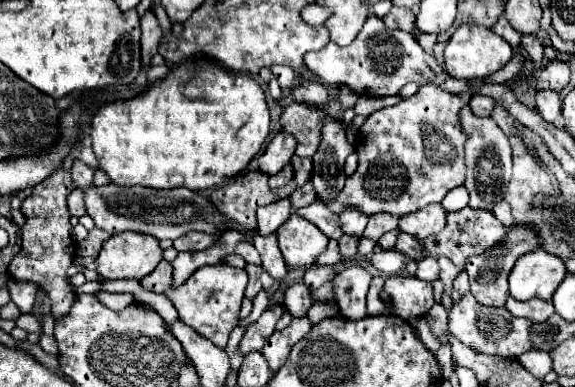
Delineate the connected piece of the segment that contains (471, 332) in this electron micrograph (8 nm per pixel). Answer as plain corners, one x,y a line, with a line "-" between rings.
471,293
463,295
459,303
455,303
449,311
449,331
465,345
469,345
477,353
485,355
501,355
501,357
519,357
533,349
529,343
529,329
533,323
529,319
517,319
505,307
485,307
475,301

